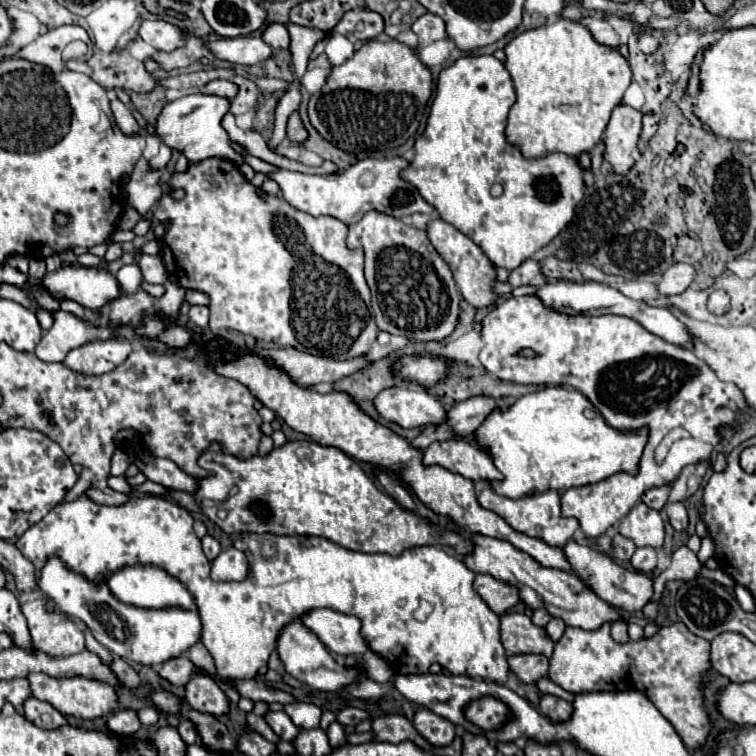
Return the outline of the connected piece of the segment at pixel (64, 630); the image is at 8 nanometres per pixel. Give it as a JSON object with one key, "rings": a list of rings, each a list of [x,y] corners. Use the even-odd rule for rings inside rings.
{"rings":[[[43,599],[23,603],[21,613],[27,619],[33,647],[45,651],[47,655],[65,657],[85,649],[83,631],[69,617],[53,611]]]}

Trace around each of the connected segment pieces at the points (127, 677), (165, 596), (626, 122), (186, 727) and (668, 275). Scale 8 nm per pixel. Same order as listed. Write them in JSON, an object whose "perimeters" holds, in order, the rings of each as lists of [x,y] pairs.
{"perimeters":[[[[115,657],[115,659],[109,663],[109,667],[111,667],[111,671],[125,683],[125,687],[129,687],[129,689],[137,689],[137,687],[141,685],[141,679],[139,679],[137,671],[135,671],[127,661]]],[[[135,565],[135,567],[123,567],[115,571],[109,581],[109,591],[113,597],[117,597],[125,605],[141,607],[141,609],[169,609],[169,607],[181,607],[181,609],[195,609],[195,601],[191,593],[185,589],[181,581],[171,577],[159,567],[153,565]]],[[[627,103],[617,105],[617,109],[613,109],[611,113],[611,121],[605,129],[605,159],[613,165],[615,173],[625,175],[635,163],[635,151],[641,133],[641,117],[643,111]]],[[[187,719],[179,721],[177,731],[179,731],[181,739],[183,739],[187,745],[193,745],[193,743],[197,743],[197,741],[199,741],[199,737],[197,737],[197,733],[195,733],[195,727],[193,727],[193,723],[191,723],[191,721],[187,721]]],[[[677,263],[673,267],[669,267],[665,273],[659,275],[657,281],[657,289],[661,295],[675,295],[675,293],[683,293],[685,289],[689,289],[689,285],[693,283],[695,275],[693,275],[693,267],[687,263]]]]}

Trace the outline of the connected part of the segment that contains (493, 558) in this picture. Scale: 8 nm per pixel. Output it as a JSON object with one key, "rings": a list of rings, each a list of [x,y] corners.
{"rings":[[[447,519],[447,527],[459,535],[469,537],[473,551],[467,555],[459,555],[459,559],[471,569],[471,571],[481,571],[481,573],[489,573],[505,583],[511,583],[519,589],[521,601],[527,603],[531,609],[547,609],[553,617],[563,619],[567,625],[571,627],[581,627],[581,629],[597,629],[601,627],[605,621],[615,621],[619,619],[619,615],[605,603],[601,601],[593,591],[589,591],[589,587],[571,573],[561,573],[559,569],[545,569],[541,565],[537,565],[537,561],[533,561],[527,553],[521,553],[519,549],[513,549],[513,545],[509,545],[507,541],[497,541],[493,537],[485,537],[485,535],[477,535],[477,533],[463,533],[459,529],[457,523],[453,523],[451,519]]]}

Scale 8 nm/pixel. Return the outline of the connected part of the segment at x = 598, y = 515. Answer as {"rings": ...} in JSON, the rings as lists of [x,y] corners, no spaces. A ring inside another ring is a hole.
{"rings":[[[523,295],[503,301],[481,323],[483,349],[479,361],[489,373],[521,385],[573,387],[593,403],[609,427],[617,431],[649,429],[637,475],[615,473],[605,481],[561,493],[561,513],[575,517],[589,537],[603,535],[625,517],[647,489],[669,485],[687,465],[707,461],[713,453],[715,439],[721,439],[719,429],[735,429],[737,421],[753,411],[741,389],[729,381],[721,381],[693,351],[655,337],[629,317],[557,313],[545,309],[537,297]],[[523,347],[533,349],[537,357],[527,359],[517,355]],[[731,403],[737,405],[737,411],[729,407]],[[677,427],[685,429],[687,437],[675,441],[667,457],[657,463],[655,447]]]}

